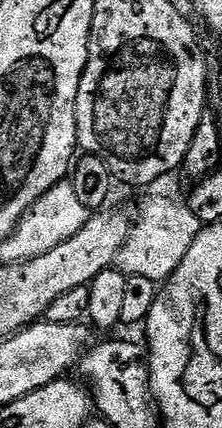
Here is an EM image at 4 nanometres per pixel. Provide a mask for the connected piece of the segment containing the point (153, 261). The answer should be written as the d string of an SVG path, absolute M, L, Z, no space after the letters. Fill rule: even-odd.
M168 197L148 199L142 205L142 218L136 219L131 226L129 237L117 255L115 264L126 276L147 277L157 283L165 282L179 267L201 228L199 218L187 204L180 205Z

